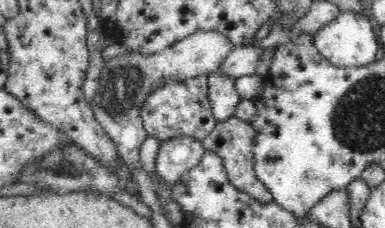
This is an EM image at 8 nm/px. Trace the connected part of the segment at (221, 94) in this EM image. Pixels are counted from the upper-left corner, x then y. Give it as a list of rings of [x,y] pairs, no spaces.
[[[220,71],[209,74],[208,100],[217,121],[224,122],[235,116],[236,106],[241,98],[235,87],[235,80]]]

